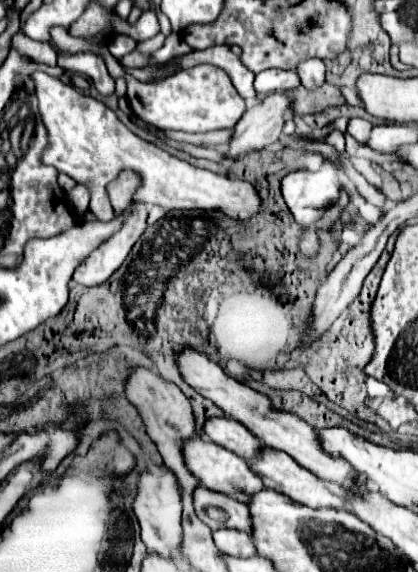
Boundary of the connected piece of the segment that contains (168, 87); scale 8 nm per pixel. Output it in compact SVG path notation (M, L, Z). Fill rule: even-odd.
M110 60L110 64L106 66L114 78L118 76L126 80L128 84L126 98L132 112L138 118L158 128L182 130L182 132L210 132L210 130L220 130L220 128L234 128L246 110L244 98L236 92L228 74L212 64L198 64L194 68L182 70L160 84L138 82L134 76L124 72L118 60Z

